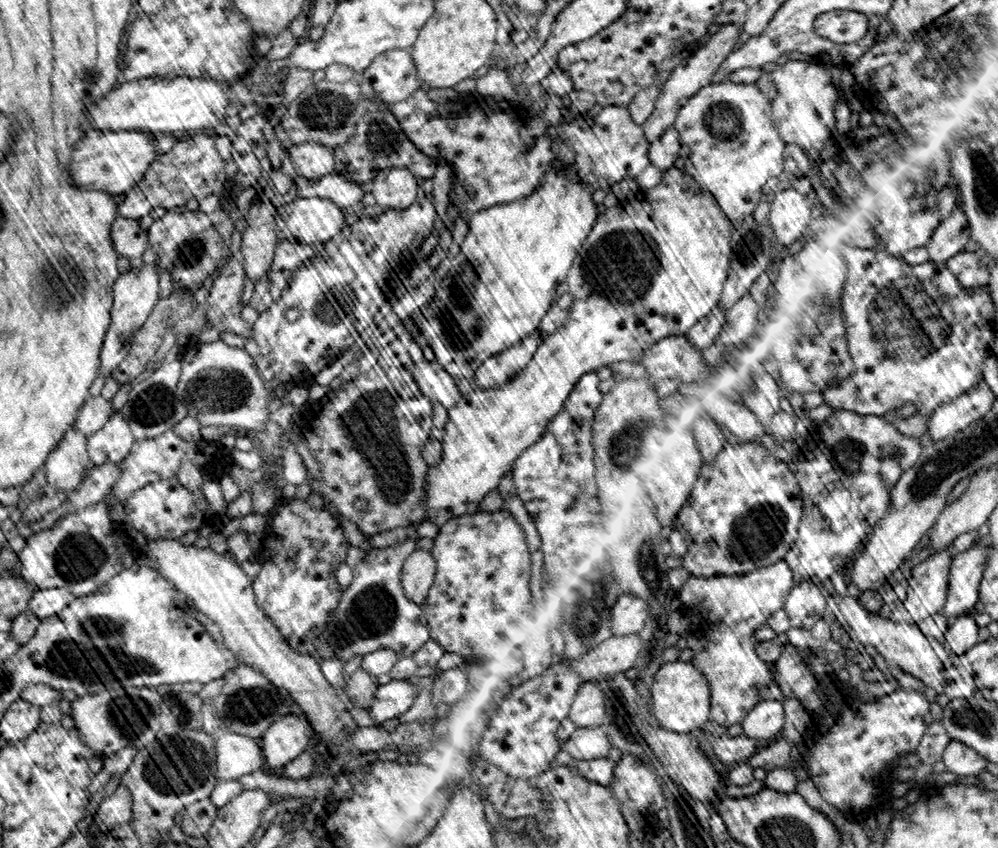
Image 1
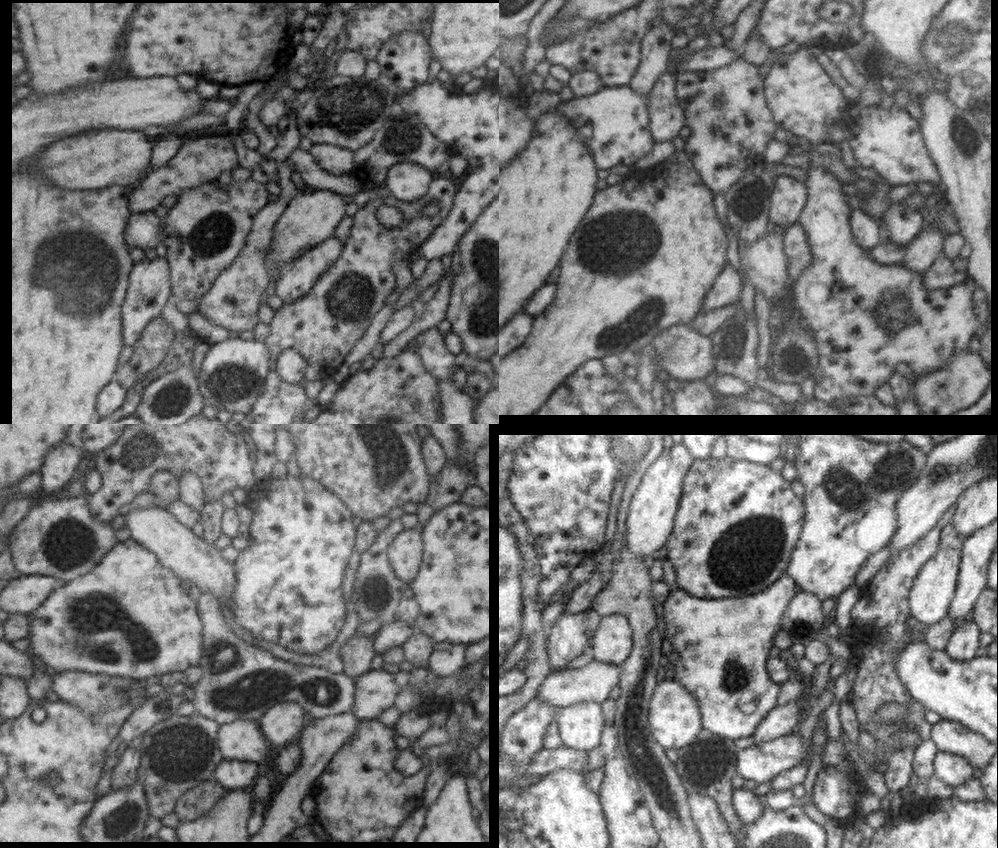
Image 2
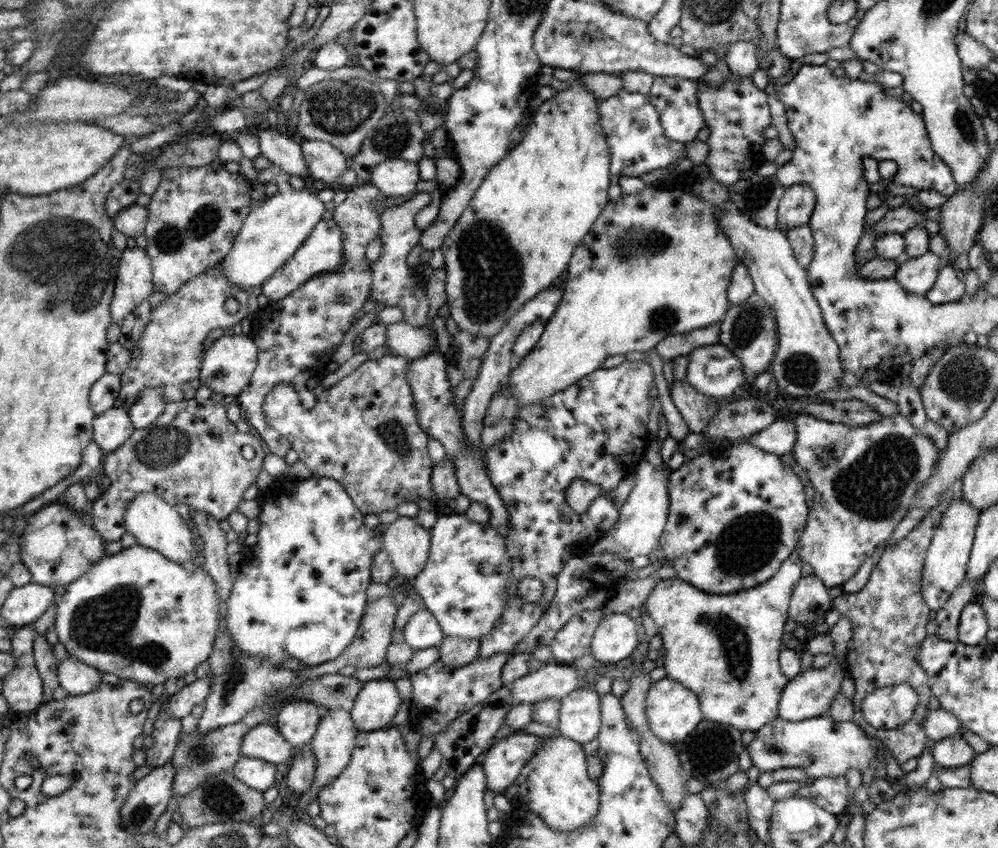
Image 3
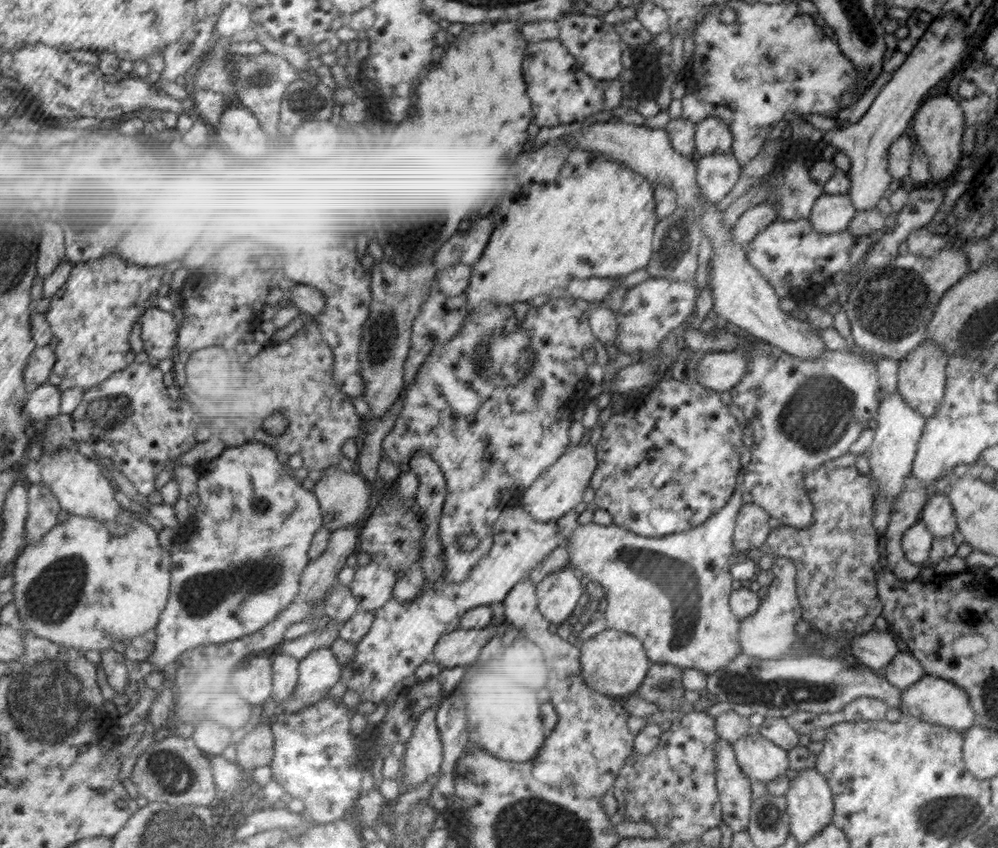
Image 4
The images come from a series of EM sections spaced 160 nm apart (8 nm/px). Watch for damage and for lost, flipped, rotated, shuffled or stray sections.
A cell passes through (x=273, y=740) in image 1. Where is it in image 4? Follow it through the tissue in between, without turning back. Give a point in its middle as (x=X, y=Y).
(x=254, y=681)

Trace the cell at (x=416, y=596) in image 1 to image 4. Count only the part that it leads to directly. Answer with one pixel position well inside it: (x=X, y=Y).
(x=344, y=497)

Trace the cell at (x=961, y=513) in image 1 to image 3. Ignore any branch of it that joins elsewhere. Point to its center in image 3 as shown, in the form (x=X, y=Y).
(x=987, y=480)

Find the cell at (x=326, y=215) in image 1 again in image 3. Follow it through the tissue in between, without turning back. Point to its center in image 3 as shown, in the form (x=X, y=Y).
(x=272, y=235)

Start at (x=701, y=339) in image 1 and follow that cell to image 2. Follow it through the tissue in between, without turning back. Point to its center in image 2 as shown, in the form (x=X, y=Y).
(x=726, y=290)

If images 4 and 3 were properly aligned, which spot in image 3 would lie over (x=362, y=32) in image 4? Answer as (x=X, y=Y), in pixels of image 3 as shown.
(x=454, y=72)

